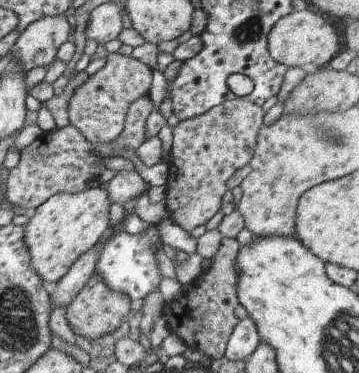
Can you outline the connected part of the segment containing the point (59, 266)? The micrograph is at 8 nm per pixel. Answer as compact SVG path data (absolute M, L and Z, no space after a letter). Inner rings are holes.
M92 184L80 193L57 193L47 199L24 224L24 243L30 253L30 265L42 281L59 282L68 270L102 239L108 231L110 198L106 189Z

